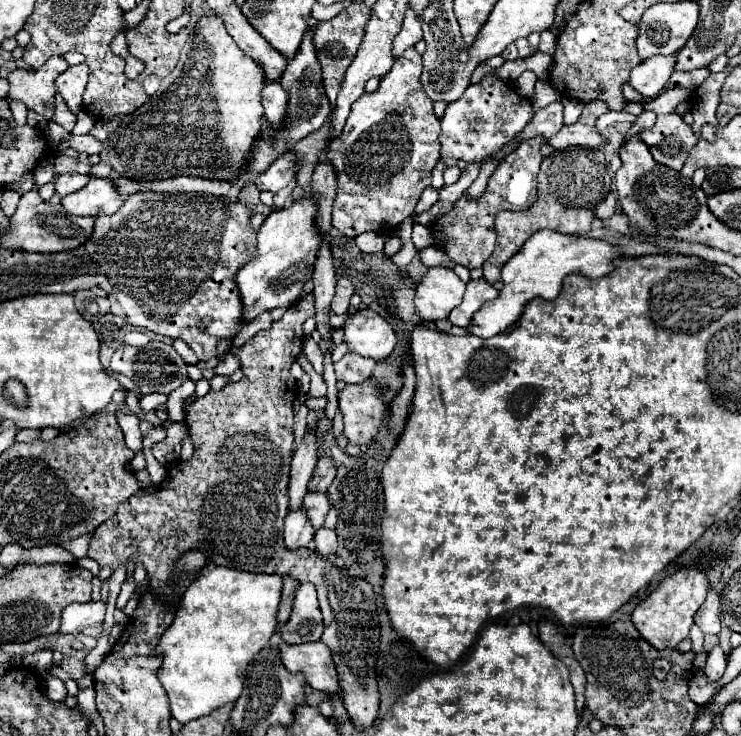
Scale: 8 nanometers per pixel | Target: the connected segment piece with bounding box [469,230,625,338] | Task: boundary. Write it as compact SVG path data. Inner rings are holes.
M539 230L535 232L523 248L507 260L507 264L501 270L503 276L503 290L499 296L487 306L483 306L475 316L473 324L469 326L469 332L479 338L491 338L505 328L509 328L523 312L523 304L535 296L541 296L545 300L555 300L559 296L563 278L569 274L583 274L585 278L601 278L615 270L615 260L625 258L625 254L619 254L609 242L595 240L595 238L585 238L585 236L575 236L575 234L561 234L553 230Z

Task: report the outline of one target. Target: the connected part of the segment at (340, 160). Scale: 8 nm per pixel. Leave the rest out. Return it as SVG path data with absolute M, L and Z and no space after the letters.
M409 48L401 58L395 60L391 72L379 80L375 92L365 92L353 106L345 122L341 136L333 138L325 150L325 162L335 166L337 174L337 196L333 202L333 228L345 236L359 236L363 232L387 234L395 230L405 218L415 212L419 196L431 184L431 170L439 160L439 118L433 112L433 102L423 94L421 86L423 60Z

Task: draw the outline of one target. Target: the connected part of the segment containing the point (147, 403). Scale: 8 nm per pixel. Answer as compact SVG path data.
M151 393L139 398L140 405L144 412L153 411L158 405L165 404L168 396L161 393Z

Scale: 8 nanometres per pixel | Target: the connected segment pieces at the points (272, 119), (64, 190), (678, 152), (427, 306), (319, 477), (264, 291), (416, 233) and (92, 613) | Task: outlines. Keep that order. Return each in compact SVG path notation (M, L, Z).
M269 82L263 88L261 104L265 108L265 118L269 120L271 128L283 126L283 116L285 116L283 112L285 112L285 104L287 104L287 94L279 82Z
M61 174L55 178L55 190L59 196L67 196L75 190L81 190L87 184L89 174Z
M679 114L657 116L655 126L645 130L639 138L649 146L655 162L673 170L681 170L689 150L697 144L693 128L685 124Z
M445 266L429 268L423 280L417 284L415 308L421 320L441 320L461 304L465 284L459 276Z
M321 458L319 464L315 466L313 478L309 482L309 490L313 490L313 492L327 492L327 488L333 482L333 478L335 478L335 466L327 458Z
M303 198L291 204L291 208L271 212L257 232L255 256L237 272L237 286L243 302L243 322L257 318L277 306L291 306L303 284L313 274L315 254L319 250L319 234L315 232L315 198Z
M421 224L413 226L413 244L417 250L423 250L433 244L433 238L431 238L431 232L427 226L421 226Z
M101 600L87 604L71 604L61 614L59 634L87 634L97 638L101 634L103 616L105 604Z

